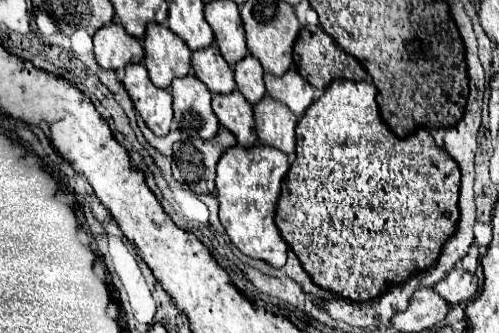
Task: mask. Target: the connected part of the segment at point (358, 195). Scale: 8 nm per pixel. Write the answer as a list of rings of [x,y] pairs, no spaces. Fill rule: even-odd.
[[[338,79],[338,81],[330,83],[330,87],[326,87],[324,95],[308,107],[308,111],[296,125],[296,159],[290,165],[290,171],[282,183],[282,193],[280,193],[278,207],[276,207],[276,225],[278,225],[280,233],[284,235],[284,241],[298,255],[304,271],[312,277],[312,281],[318,287],[328,289],[336,295],[342,295],[344,299],[350,299],[350,301],[370,301],[370,299],[376,299],[378,295],[386,293],[392,285],[402,285],[414,273],[420,273],[422,269],[430,269],[436,265],[442,245],[446,243],[448,237],[454,235],[456,225],[458,225],[458,215],[460,215],[458,191],[460,191],[458,163],[454,163],[454,159],[434,143],[434,137],[426,129],[418,129],[416,133],[408,135],[406,139],[398,139],[380,119],[378,103],[376,103],[376,87],[368,81]]]

